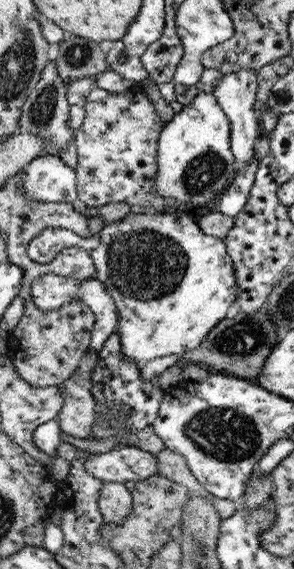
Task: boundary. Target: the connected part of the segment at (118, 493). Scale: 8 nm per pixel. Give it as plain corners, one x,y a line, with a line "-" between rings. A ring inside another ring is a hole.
102,482
99,509
103,521
108,524
123,524
134,507
134,497
124,482

